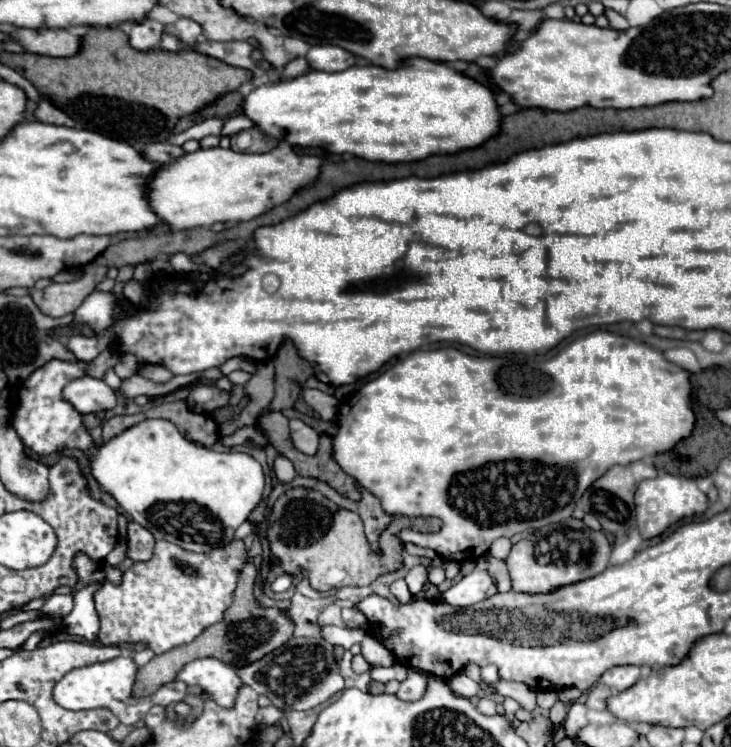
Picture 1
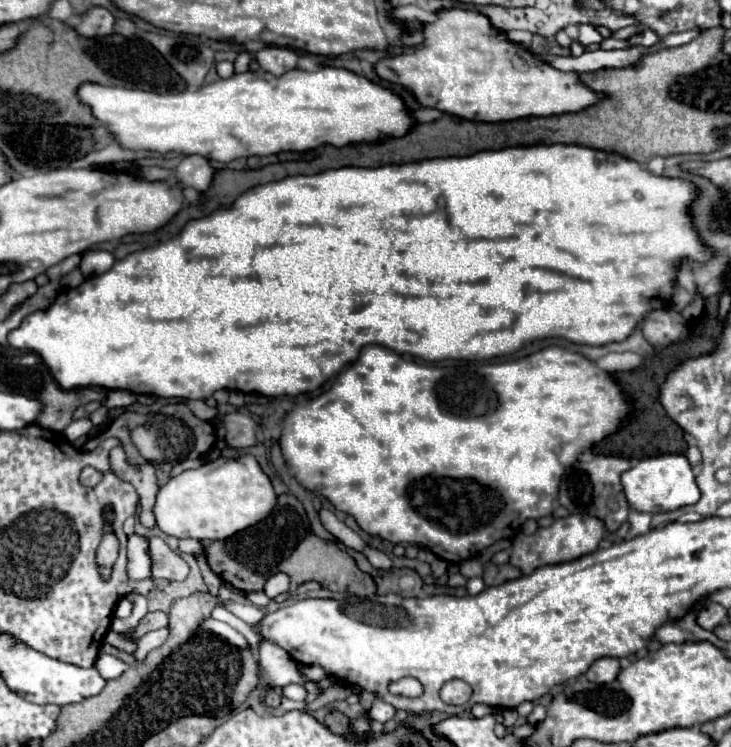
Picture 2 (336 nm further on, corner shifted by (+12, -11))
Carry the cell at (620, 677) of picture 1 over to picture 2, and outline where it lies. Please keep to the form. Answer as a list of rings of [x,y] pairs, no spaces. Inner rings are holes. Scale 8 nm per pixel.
[[[598,658],[586,672],[586,678],[598,684],[608,684],[616,678],[616,672],[620,670],[618,658]]]

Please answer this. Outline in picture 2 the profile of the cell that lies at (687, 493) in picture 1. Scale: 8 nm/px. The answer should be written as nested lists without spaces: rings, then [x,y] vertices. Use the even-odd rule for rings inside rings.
[[[662,454],[652,458],[642,458],[636,468],[622,474],[622,486],[626,500],[632,508],[640,512],[668,512],[682,506],[696,504],[700,500],[700,490],[694,480],[692,466],[684,454]]]

